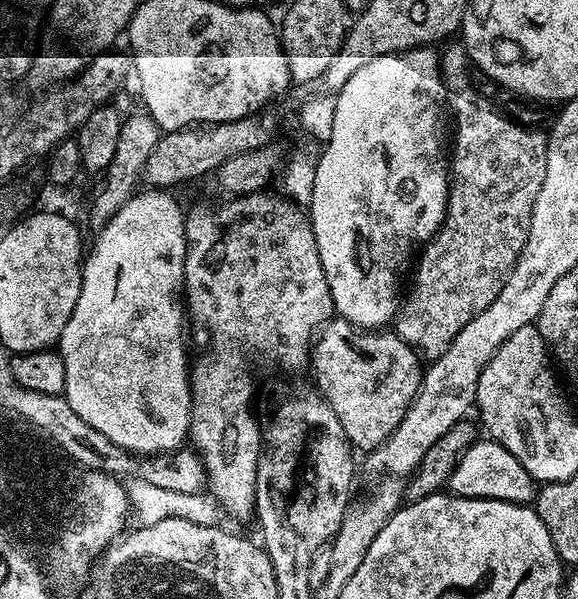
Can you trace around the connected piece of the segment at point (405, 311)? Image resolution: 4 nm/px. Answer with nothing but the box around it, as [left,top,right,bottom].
[394,43,547,359]

